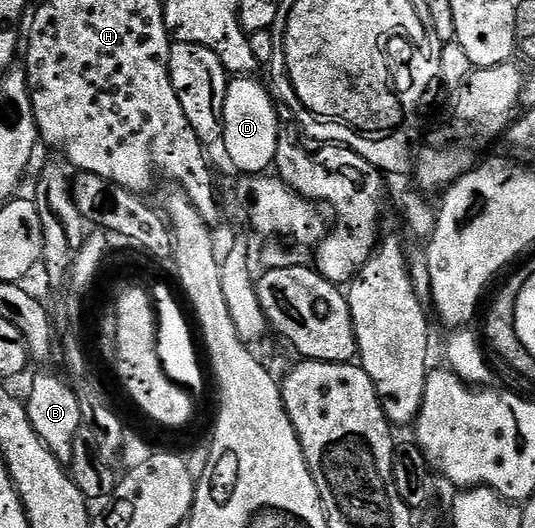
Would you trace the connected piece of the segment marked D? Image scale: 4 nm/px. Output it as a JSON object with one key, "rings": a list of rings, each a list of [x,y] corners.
{"rings":[[[238,78],[227,85],[224,102],[224,126],[221,147],[241,175],[261,175],[273,167],[282,126],[278,122],[277,103],[271,94],[250,78]]]}

